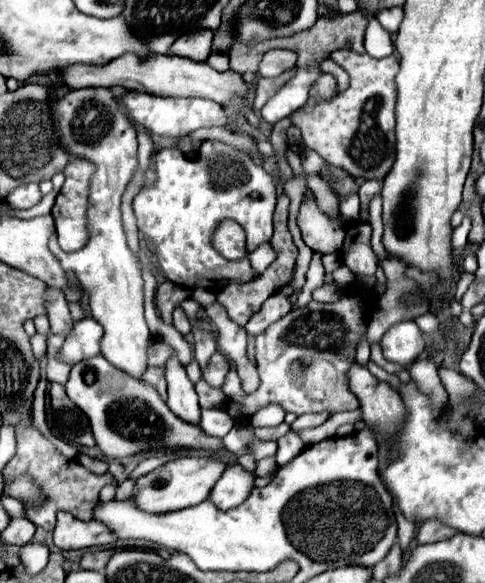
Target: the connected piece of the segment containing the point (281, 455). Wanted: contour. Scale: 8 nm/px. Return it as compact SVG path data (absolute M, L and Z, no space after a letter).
M289 430L285 436L281 436L277 440L279 448L277 448L277 454L275 454L275 460L277 460L277 466L285 466L289 464L289 460L293 460L297 454L303 452L305 444L301 442L301 438L297 436L297 432Z

